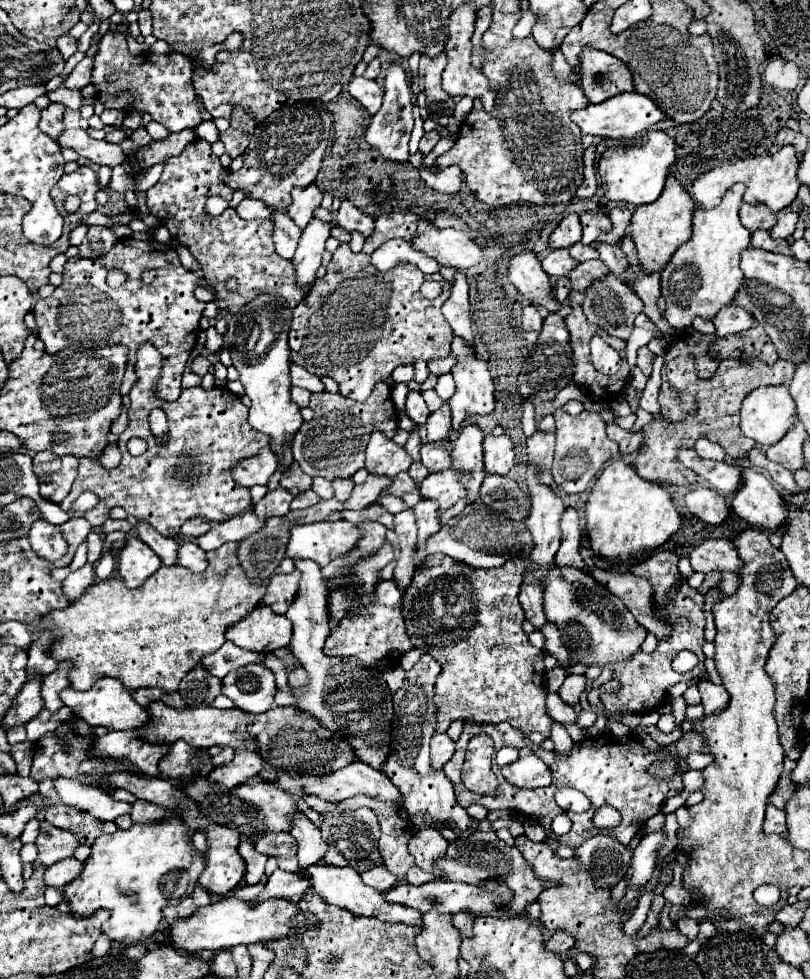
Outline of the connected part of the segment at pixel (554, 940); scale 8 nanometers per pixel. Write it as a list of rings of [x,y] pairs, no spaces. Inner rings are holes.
[[[561,929],[559,931],[555,931],[547,941],[545,941],[545,949],[547,951],[551,951],[551,953],[565,953],[565,951],[569,951],[571,947],[573,947],[573,937],[569,935],[569,933],[563,933]]]

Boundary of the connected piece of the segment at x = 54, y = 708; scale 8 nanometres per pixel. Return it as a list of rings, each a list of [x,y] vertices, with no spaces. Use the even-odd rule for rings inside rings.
[[[63,661],[61,667],[55,673],[51,673],[43,679],[41,695],[45,699],[45,709],[49,709],[51,713],[57,713],[63,707],[63,701],[59,699],[59,693],[61,693],[61,689],[69,687],[69,679],[67,679],[69,667],[71,667],[71,663]]]

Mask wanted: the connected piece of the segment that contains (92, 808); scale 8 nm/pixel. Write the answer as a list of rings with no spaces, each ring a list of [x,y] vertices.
[[[59,777],[59,779],[55,779],[55,789],[67,805],[71,805],[79,811],[87,811],[99,821],[115,821],[117,817],[131,813],[129,803],[115,801],[103,789],[81,785],[75,779]]]

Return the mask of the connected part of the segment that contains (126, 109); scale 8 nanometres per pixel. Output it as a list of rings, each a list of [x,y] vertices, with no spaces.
[[[107,31],[99,43],[99,53],[95,55],[95,69],[91,83],[95,85],[99,101],[107,109],[117,109],[123,113],[149,113],[153,121],[161,123],[167,131],[179,133],[183,129],[195,129],[202,121],[197,103],[197,93],[193,89],[193,69],[198,64],[212,68],[220,47],[217,43],[203,43],[197,61],[183,53],[141,53],[131,55],[127,49],[127,39],[123,31]]]

